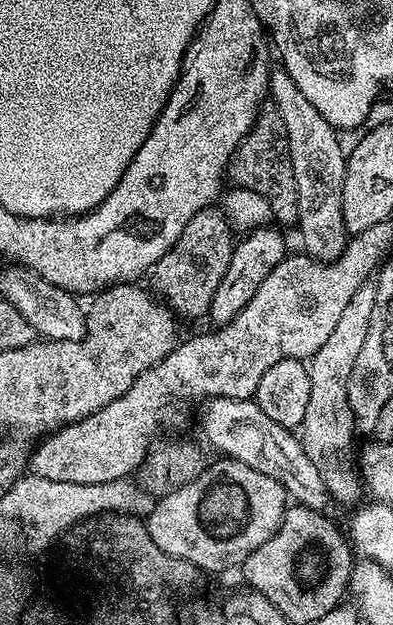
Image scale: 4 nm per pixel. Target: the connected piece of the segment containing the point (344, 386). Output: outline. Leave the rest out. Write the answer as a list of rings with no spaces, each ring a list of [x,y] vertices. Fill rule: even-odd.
[[[367,284],[358,289],[352,300],[348,300],[336,329],[308,360],[310,391],[308,409],[304,412],[304,420],[300,427],[300,437],[302,447],[321,469],[326,489],[335,503],[354,501],[357,503],[359,501],[357,498],[364,494],[359,475],[338,461],[354,446],[356,423],[352,408],[348,404],[348,380],[352,376],[356,356],[360,356],[360,348],[364,348],[364,336],[368,336],[368,324],[372,324],[372,308],[376,308],[376,292],[373,285]]]

